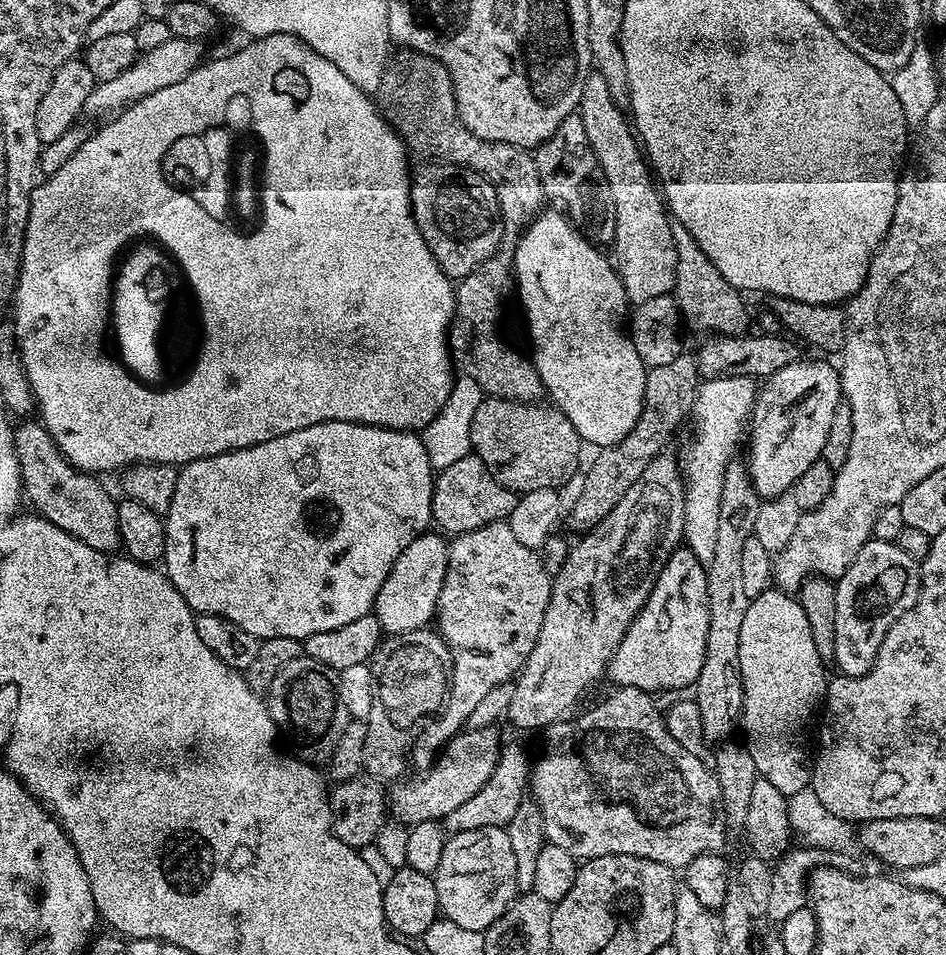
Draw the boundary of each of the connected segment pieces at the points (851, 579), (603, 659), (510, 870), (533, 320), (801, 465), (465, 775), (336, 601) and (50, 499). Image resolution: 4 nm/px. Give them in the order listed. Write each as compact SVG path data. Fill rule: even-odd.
M875 538L865 542L862 550L850 562L850 566L835 581L837 594L837 610L834 619L834 650L836 651L835 667L843 675L861 676L874 666L874 658L882 646L882 638L886 638L893 631L892 628L900 619L903 621L908 616L910 606L920 593L920 566L906 550L900 548L899 543L891 540L877 540Z
M661 454L656 458L646 468L642 478L626 490L608 517L587 534L581 535L577 544L575 541L569 547L566 562L552 582L550 606L546 606L542 630L538 630L538 642L534 642L534 650L530 650L528 661L515 681L514 696L507 713L514 725L524 730L547 729L569 713L567 710L590 684L603 677L626 630L650 598L670 554L681 547L686 514L686 481L681 461L668 455Z
M468 828L465 832L451 833L444 841L442 858L438 861L434 879L443 919L454 922L465 930L484 933L518 895L514 850L510 850L507 831L504 828Z
M549 210L541 211L540 215L536 217L535 220L532 221L531 224L528 225L527 228L524 229L523 234L520 235L520 241L518 242L518 246L516 247L516 267L514 269L514 284L518 289L518 296L520 292L520 304L524 307L524 316L528 319L528 336L532 339L532 348L533 352L530 352L530 359L533 364L536 365L536 369L538 370L538 374L540 375L540 380L544 384L544 391L550 397L552 395L551 403L555 405L555 407L559 408L560 413L566 418L570 418L570 422L574 426L574 430L578 430L578 434L580 435L581 441L585 445L588 444L596 444L595 447L597 449L608 448L612 444L616 444L622 438L626 438L626 434L630 434L634 430L634 426L638 422L638 418L642 414L642 410L644 409L644 395L646 394L646 378L648 377L648 369L645 368L644 363L642 362L642 358L638 358L638 350L634 350L634 346L632 345L631 335L626 331L626 317L630 312L630 301L628 299L628 295L626 294L626 290L622 286L622 282L620 281L620 274L616 271L615 263L611 259L608 260L603 256L601 249L597 247L597 245L593 244L591 240L588 240L583 232L580 231L579 228L576 227L575 224L572 223L571 220L568 219L567 215L563 211L555 210L556 212L548 212Z
M801 358L782 366L782 370L763 381L756 393L750 435L746 440L746 463L752 484L762 498L785 495L798 478L810 470L812 463L820 459L822 446L826 446L826 434L830 422L834 422L834 410L838 410L842 403L840 374L824 361L827 359L816 359L820 360Z
M495 727L462 730L451 737L444 753L421 776L401 778L387 789L388 811L395 823L413 826L427 820L443 821L450 810L458 810L466 798L474 798L494 772L500 757L502 739ZM409 779L409 780L408 780Z
M323 420L320 424L311 424L302 430L270 438L270 442L258 442L233 452L198 458L183 465L176 473L174 498L170 502L170 510L163 517L163 571L193 612L224 616L260 641L294 638L302 642L318 630L338 630L338 626L346 626L346 622L354 622L354 618L362 618L373 611L378 590L382 590L386 574L390 574L394 562L398 562L398 554L402 554L402 550L406 550L414 538L429 531L433 523L433 479L434 469L424 449L424 441L415 431L403 432L397 428L375 428L372 424L337 420Z
M20 422L13 427L12 441L18 454L20 482L23 495L33 504L39 515L46 517L54 526L66 530L74 538L94 546L94 550L116 554L121 551L120 527L118 526L117 497L100 488L95 475L81 472L60 452L43 423Z

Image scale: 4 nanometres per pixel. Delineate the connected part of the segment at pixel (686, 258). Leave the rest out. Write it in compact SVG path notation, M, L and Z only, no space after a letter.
M673 223L674 246L678 254L676 267L676 287L674 295L676 305L680 308L683 323L697 328L704 334L719 334L722 336L743 336L749 331L748 308L744 305L745 297L739 288L730 286L722 274L718 274L718 266L706 258L702 246L694 242L694 234L686 230L686 226Z

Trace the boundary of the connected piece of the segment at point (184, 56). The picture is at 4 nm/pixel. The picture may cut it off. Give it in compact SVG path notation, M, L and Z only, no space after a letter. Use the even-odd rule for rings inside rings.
M173 35L170 42L164 43L163 46L141 53L129 69L122 71L115 78L97 83L96 88L90 92L90 97L86 98L85 113L114 114L156 90L174 86L174 82L182 82L182 78L186 78L186 74L190 74L205 59L204 46L204 40L183 40Z

